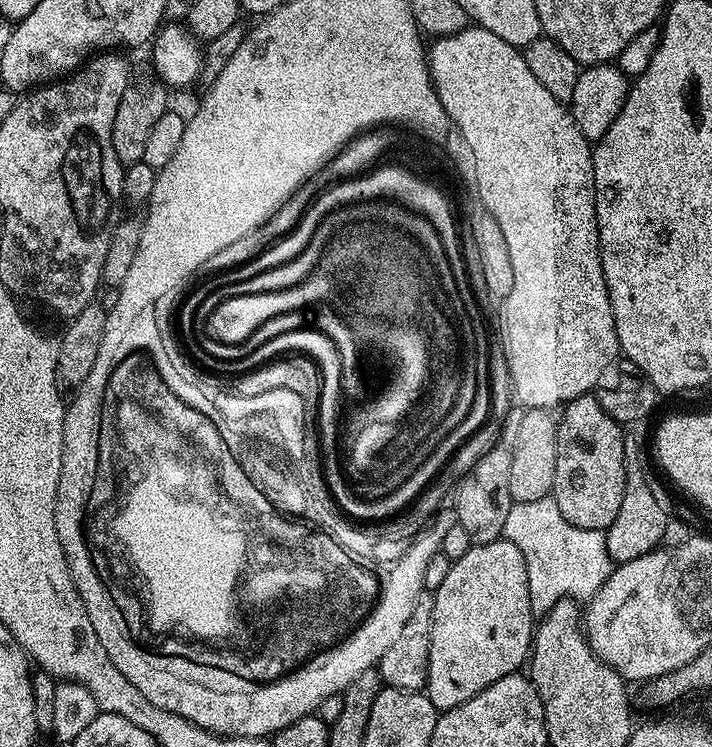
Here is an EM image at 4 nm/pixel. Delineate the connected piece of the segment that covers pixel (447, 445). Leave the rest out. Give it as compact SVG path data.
M484 360L477 361L476 364L476 380L475 380L475 396L472 402L472 406L464 418L461 424L456 426L448 436L435 447L435 450L427 456L426 460L422 462L420 467L416 469L414 474L403 483L398 490L392 492L387 497L383 497L376 502L365 502L365 500L357 500L351 489L349 488L347 479L344 478L341 481L330 480L325 483L325 489L329 494L329 497L334 501L336 500L335 505L349 517L353 519L362 521L362 522L381 522L386 519L391 519L400 511L404 511L409 504L413 503L415 499L425 491L425 489L436 479L438 473L443 471L443 468L449 462L449 458L453 456L454 453L460 449L461 445L465 443L485 423L488 418L489 413L491 412L491 397L492 390L488 384L488 366L484 363Z

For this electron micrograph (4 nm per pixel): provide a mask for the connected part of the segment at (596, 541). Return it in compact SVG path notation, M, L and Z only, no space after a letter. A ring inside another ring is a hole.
M551 496L538 498L538 502L513 503L510 514L506 514L506 526L504 527L503 539L514 542L514 546L518 546L518 550L522 550L522 558L526 558L526 578L528 579L528 585L530 586L530 606L532 607L533 613L536 614L549 612L559 600L567 600L569 598L577 602L587 602L591 600L593 594L602 587L604 580L609 576L614 567L614 562L606 550L604 532L599 532L598 530L582 530L578 526L566 522L566 518L562 518L562 510L558 510L558 502L554 502Z

